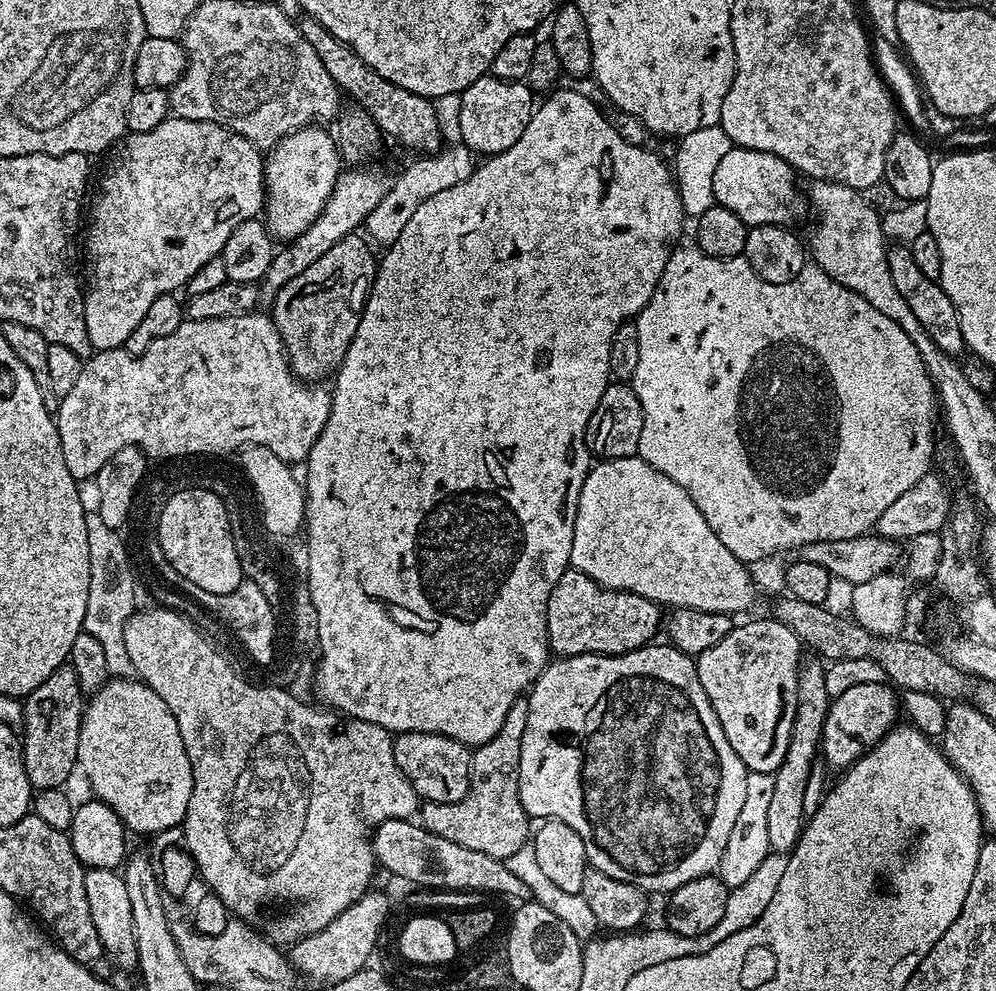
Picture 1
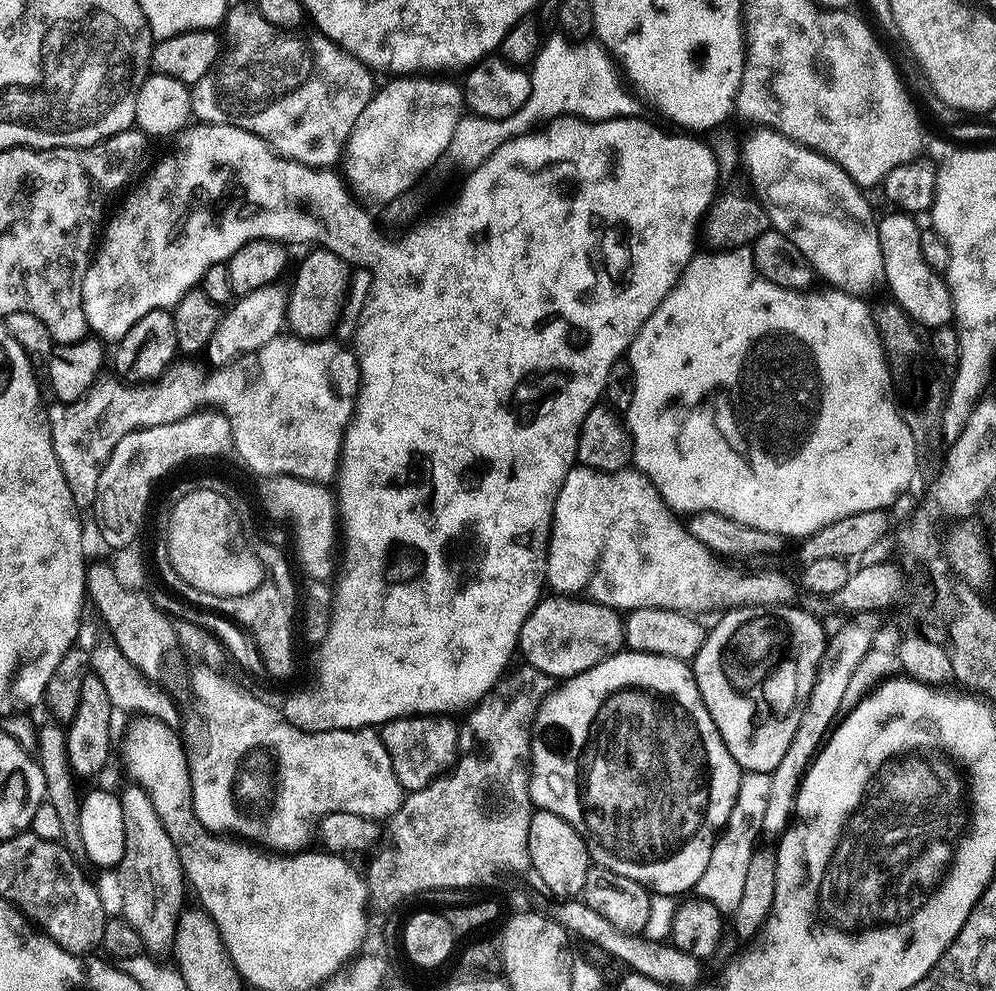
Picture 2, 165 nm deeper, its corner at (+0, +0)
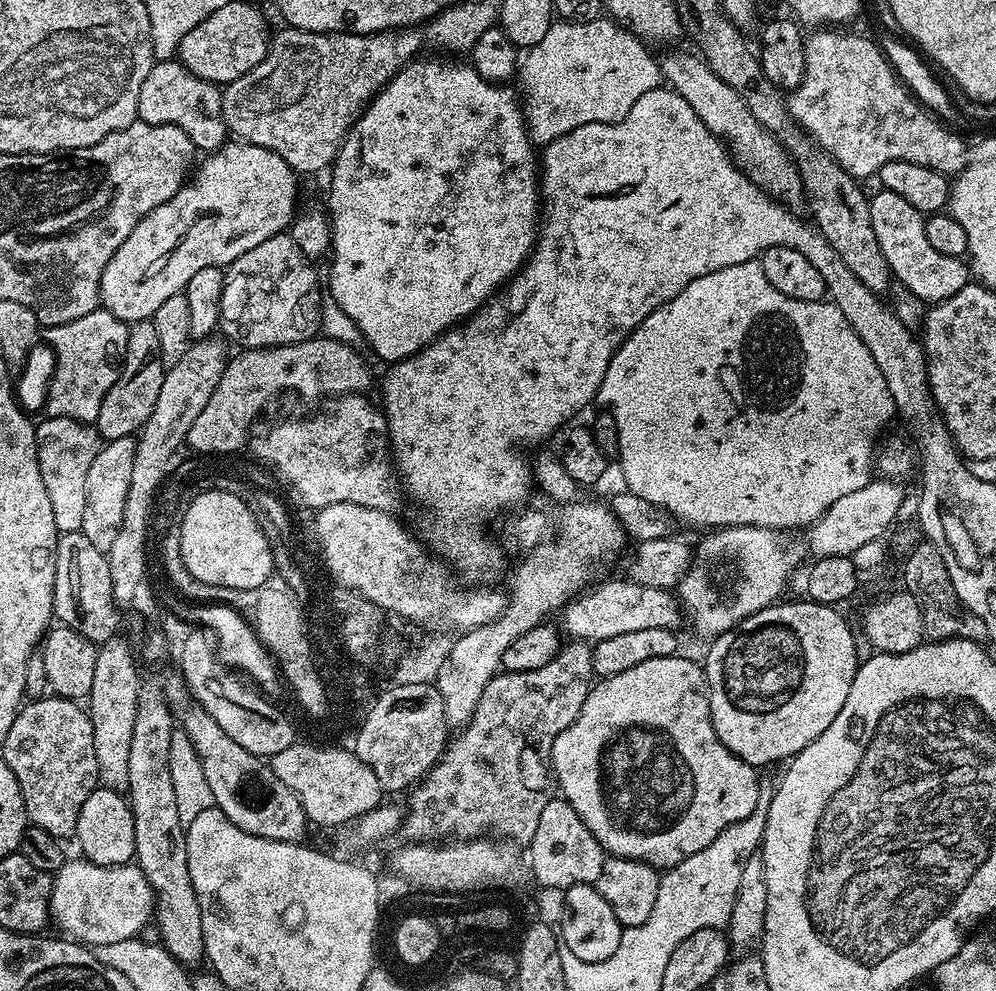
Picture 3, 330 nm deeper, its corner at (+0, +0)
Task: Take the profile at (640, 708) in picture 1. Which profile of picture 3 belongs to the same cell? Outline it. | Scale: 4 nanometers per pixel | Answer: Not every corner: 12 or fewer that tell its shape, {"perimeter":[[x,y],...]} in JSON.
{"perimeter":[[683,654],[588,689],[559,795],[667,870],[742,822],[757,769]]}

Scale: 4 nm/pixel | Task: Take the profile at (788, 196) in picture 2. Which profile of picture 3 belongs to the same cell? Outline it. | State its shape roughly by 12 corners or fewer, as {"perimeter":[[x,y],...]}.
{"perimeter":[[699,55],[661,77],[724,141],[741,172],[785,205],[804,187],[786,149]]}

